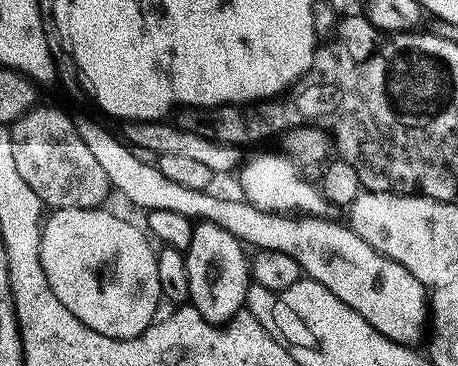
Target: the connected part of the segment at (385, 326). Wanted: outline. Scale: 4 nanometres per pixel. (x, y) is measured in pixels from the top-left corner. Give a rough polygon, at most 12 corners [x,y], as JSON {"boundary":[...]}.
{"boundary":[[78,119],[110,189],[142,213],[221,226],[412,348],[428,287],[329,218],[265,212],[171,182]]}

